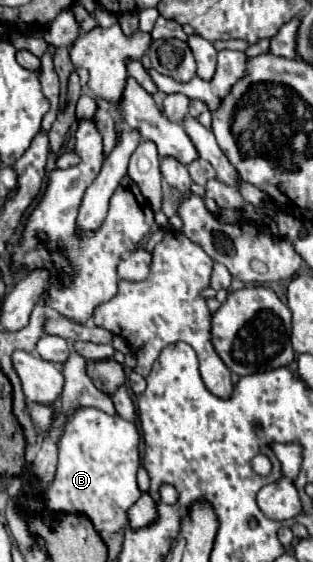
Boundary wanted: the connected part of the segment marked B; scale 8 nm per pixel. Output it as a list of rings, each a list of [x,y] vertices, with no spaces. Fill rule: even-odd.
[[[79,406],[63,424],[57,442],[57,476],[45,492],[45,508],[55,518],[63,514],[83,514],[97,532],[119,532],[127,526],[127,510],[139,500],[137,486],[139,432],[133,422],[109,416],[97,408]]]

